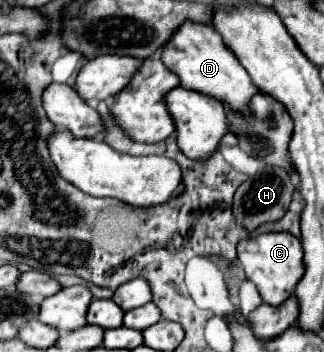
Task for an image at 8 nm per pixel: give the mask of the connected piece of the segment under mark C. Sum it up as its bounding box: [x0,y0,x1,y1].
[237,231,303,307]

